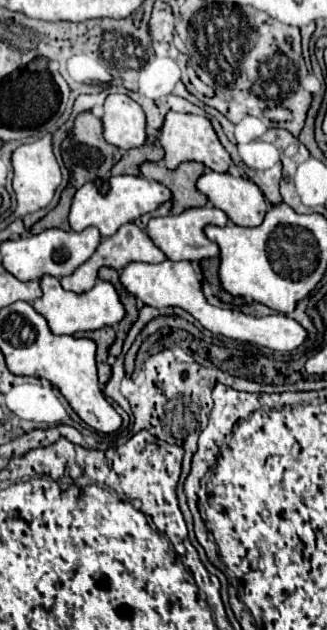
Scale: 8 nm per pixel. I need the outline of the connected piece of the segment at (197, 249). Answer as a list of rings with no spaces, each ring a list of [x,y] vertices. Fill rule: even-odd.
[[[193,207],[187,209],[179,215],[167,215],[167,217],[153,217],[147,225],[147,233],[153,239],[153,243],[167,255],[167,259],[171,261],[201,261],[201,259],[209,259],[209,257],[217,257],[219,255],[219,247],[217,243],[209,241],[203,233],[203,229],[207,225],[217,225],[217,227],[225,227],[229,223],[229,217],[225,211],[217,209],[217,207]]]

